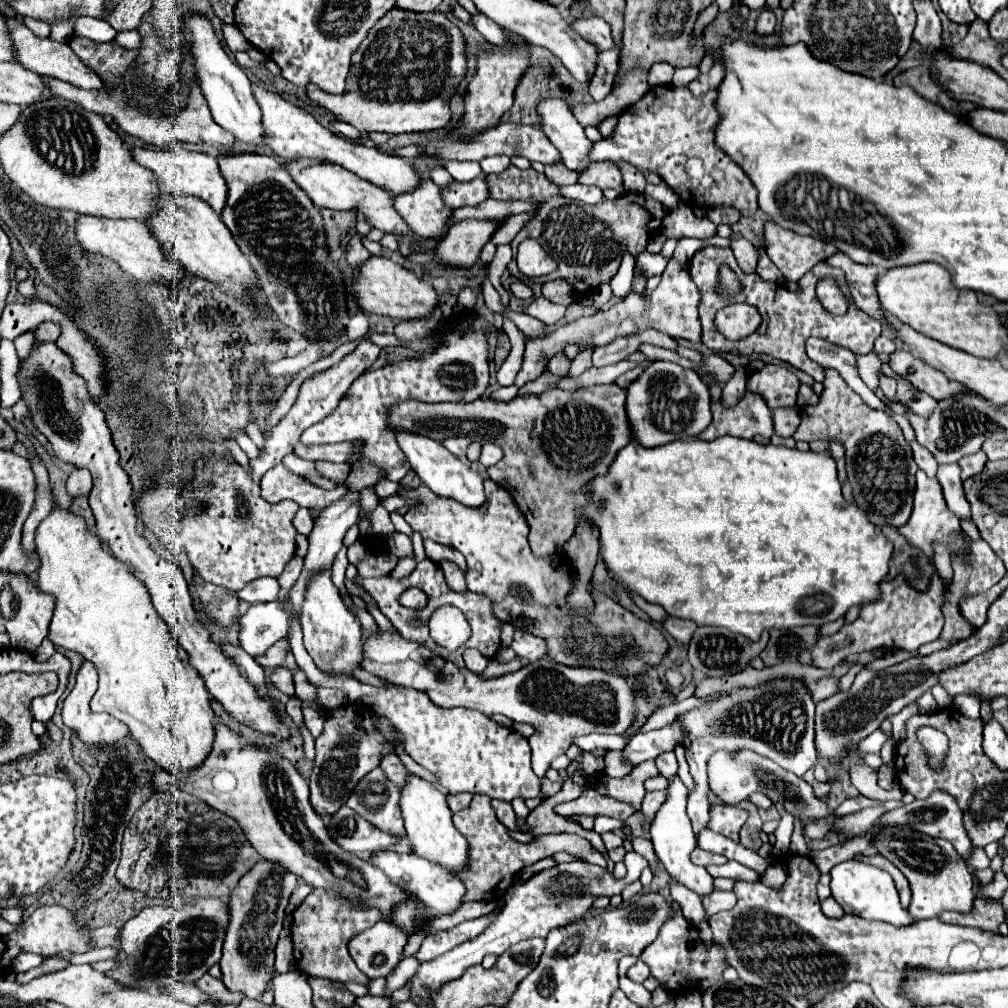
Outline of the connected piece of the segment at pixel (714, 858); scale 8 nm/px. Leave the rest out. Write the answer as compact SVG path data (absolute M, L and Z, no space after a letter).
M696 848L691 854L691 860L699 866L708 866L709 864L725 864L727 858L723 854L712 854Z

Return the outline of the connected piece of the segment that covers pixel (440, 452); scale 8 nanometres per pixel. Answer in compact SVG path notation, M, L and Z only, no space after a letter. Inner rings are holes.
M397 432L397 442L405 456L409 458L413 470L421 478L421 482L431 488L437 496L457 500L459 504L465 504L469 508L479 508L485 504L485 490L483 490L483 478L477 470L473 470L469 464L461 462L457 456L447 452L447 448L441 442L435 442L425 436L415 436L411 432Z

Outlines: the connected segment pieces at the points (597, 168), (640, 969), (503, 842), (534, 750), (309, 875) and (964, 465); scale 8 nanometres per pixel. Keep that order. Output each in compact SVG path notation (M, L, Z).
M593 162L591 168L587 168L583 176L579 176L577 182L597 188L617 188L623 184L621 172L613 162Z
M637 960L637 964L633 964L627 972L627 976L633 980L633 982L643 982L649 978L649 968L643 960Z
M475 794L473 800L471 800L471 804L469 804L465 810L453 814L453 822L455 822L455 828L459 828L459 832L461 832L461 834L469 840L469 844L471 844L471 868L461 874L461 876L463 876L463 882L467 884L467 902L471 902L471 900L491 900L491 898L503 896L503 894L507 892L507 888L513 884L515 876L517 876L523 868L527 868L527 866L531 866L531 864L535 864L535 862L539 862L539 860L543 860L543 858L549 858L549 856L557 854L557 852L563 852L563 850L567 850L567 852L571 852L571 854L575 854L575 856L585 856L585 860L589 860L591 864L597 864L597 866L603 866L603 868L607 866L607 860L603 858L603 854L597 852L587 840L583 840L583 838L579 838L579 836L575 836L575 834L539 836L539 838L537 838L535 842L531 842L531 844L519 844L519 842L515 842L515 840L507 834L507 828L497 820L495 810L493 810L493 806L491 806L491 798L489 798L487 794Z
M379 630L363 638L363 658L359 666L389 684L429 694L431 702L439 708L475 708L487 716L503 714L513 722L535 726L537 732L529 738L529 746L537 776L547 772L553 758L565 754L571 746L571 738L591 732L623 734L635 722L633 694L621 676L609 676L609 672L595 668L567 668L547 658L525 664L517 672L483 680L479 674L443 660L425 644L407 640L397 632Z
M215 724L213 750L197 772L176 780L172 774L158 769L153 774L151 788L153 792L179 790L197 796L211 808L233 818L249 844L263 858L279 860L287 872L299 876L299 882L311 884L313 888L339 888L343 896L379 908L385 922L391 922L391 908L399 904L399 900L409 898L401 888L391 884L379 868L335 844L327 826L311 808L307 782L287 758L245 742L223 724Z
M979 450L979 452L975 452L975 454L969 454L969 456L963 456L963 458L959 460L959 466L961 466L961 470L963 470L963 480L969 480L969 478L977 476L977 474L983 470L985 462L987 462L987 456L985 456L983 450Z

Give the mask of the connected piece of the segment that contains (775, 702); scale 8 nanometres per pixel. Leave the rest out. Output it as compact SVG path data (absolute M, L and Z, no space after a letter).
M775 678L769 680L767 684L759 684L753 688L737 688L717 700L709 700L703 706L681 714L673 724L661 730L635 734L623 752L627 762L641 764L649 758L655 758L655 754L675 750L675 746L685 748L690 773L697 782L695 792L689 794L687 816L691 820L693 834L699 836L699 832L709 828L707 758L711 756L711 752L725 748L733 750L749 748L761 756L771 758L787 772L803 776L811 766L817 764L817 752L813 742L815 738L813 718L815 718L815 702L807 686L795 684L793 678Z

